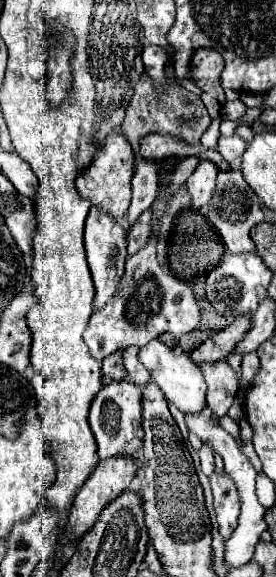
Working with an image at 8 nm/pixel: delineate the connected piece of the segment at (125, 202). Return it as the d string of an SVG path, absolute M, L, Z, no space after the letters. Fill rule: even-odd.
M113 132L107 136L105 144L97 150L93 164L85 170L83 176L77 178L75 184L77 184L81 198L85 198L93 206L109 212L109 216L113 216L115 220L121 220L129 208L129 202L131 202L133 168L135 168L135 156L133 156L131 144L119 132Z

